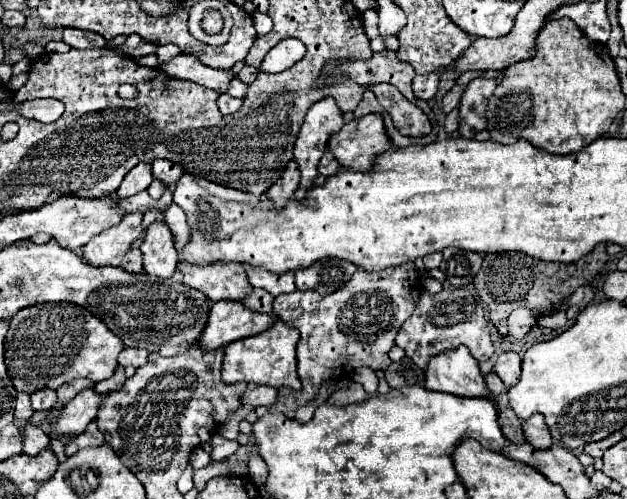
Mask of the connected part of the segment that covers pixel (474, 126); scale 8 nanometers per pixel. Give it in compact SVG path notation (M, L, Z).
M477 77L467 85L463 99L459 103L459 111L461 111L459 135L461 137L473 139L475 133L485 129L485 107L487 107L487 99L493 95L495 85L497 83L493 79L485 79L485 77Z

